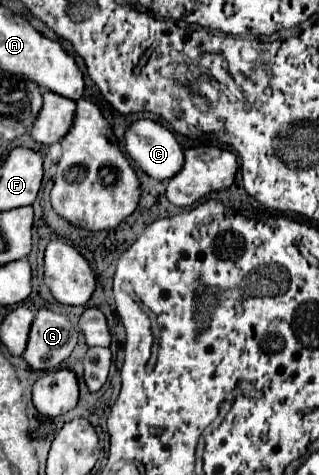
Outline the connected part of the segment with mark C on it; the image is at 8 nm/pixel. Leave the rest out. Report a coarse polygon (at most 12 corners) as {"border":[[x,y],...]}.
{"border":[[152,120],[128,128],[126,152],[156,180],[184,166],[174,134]]}

